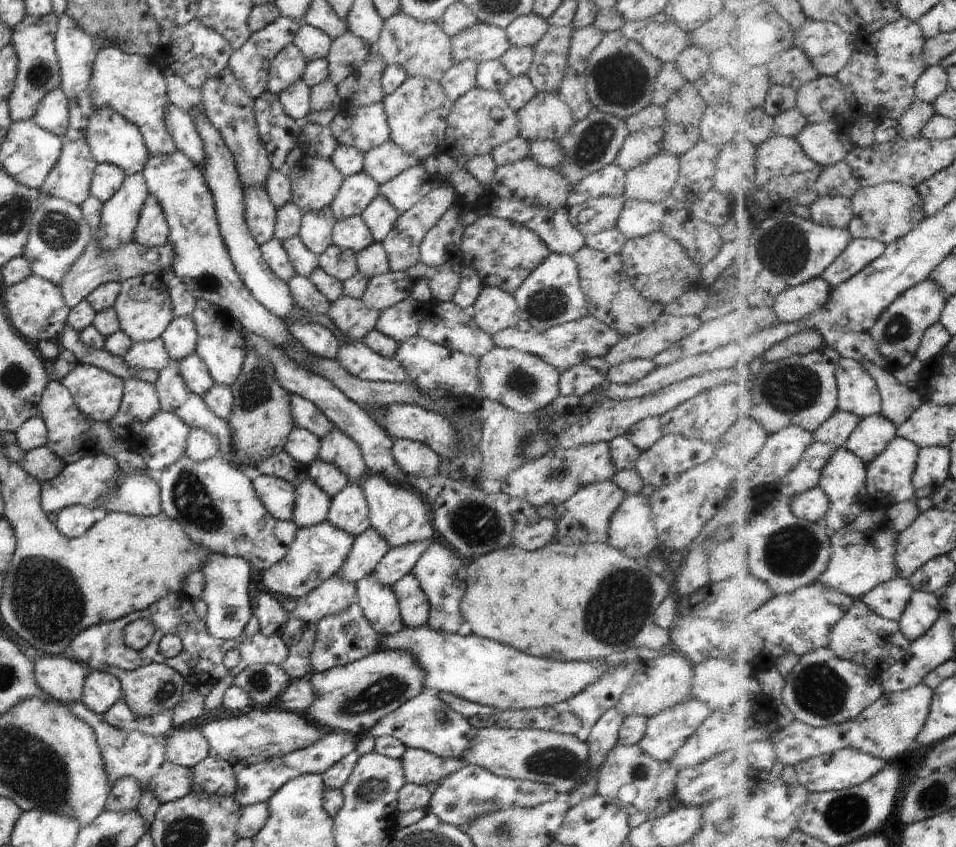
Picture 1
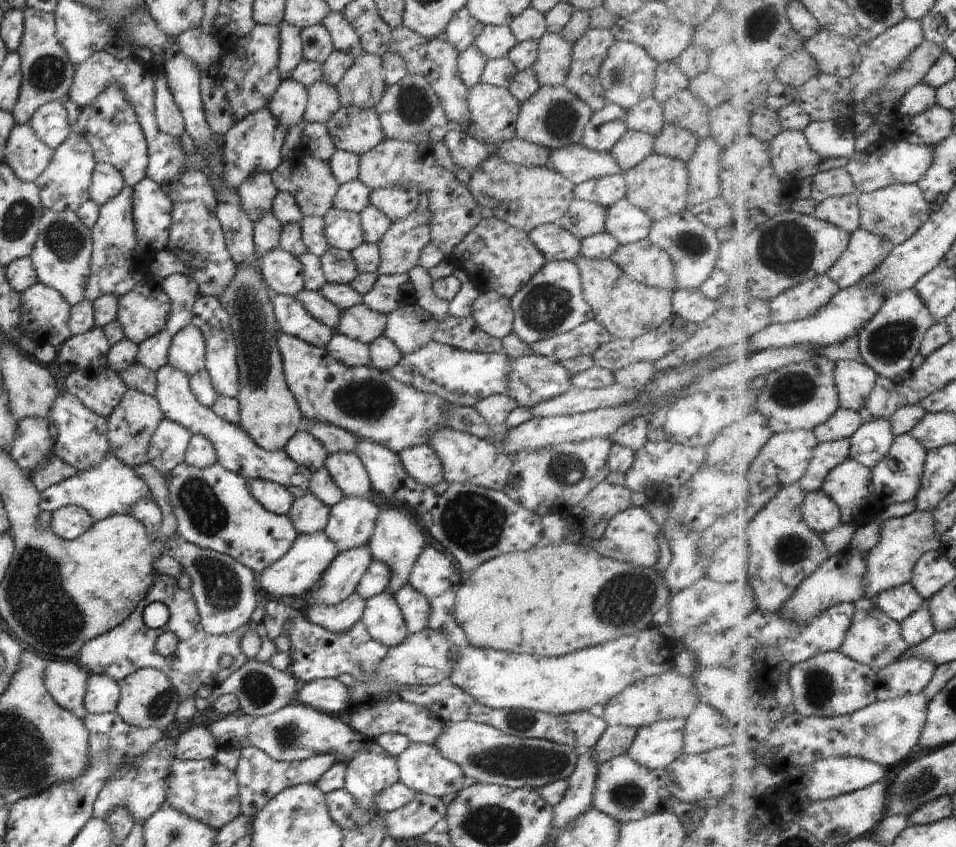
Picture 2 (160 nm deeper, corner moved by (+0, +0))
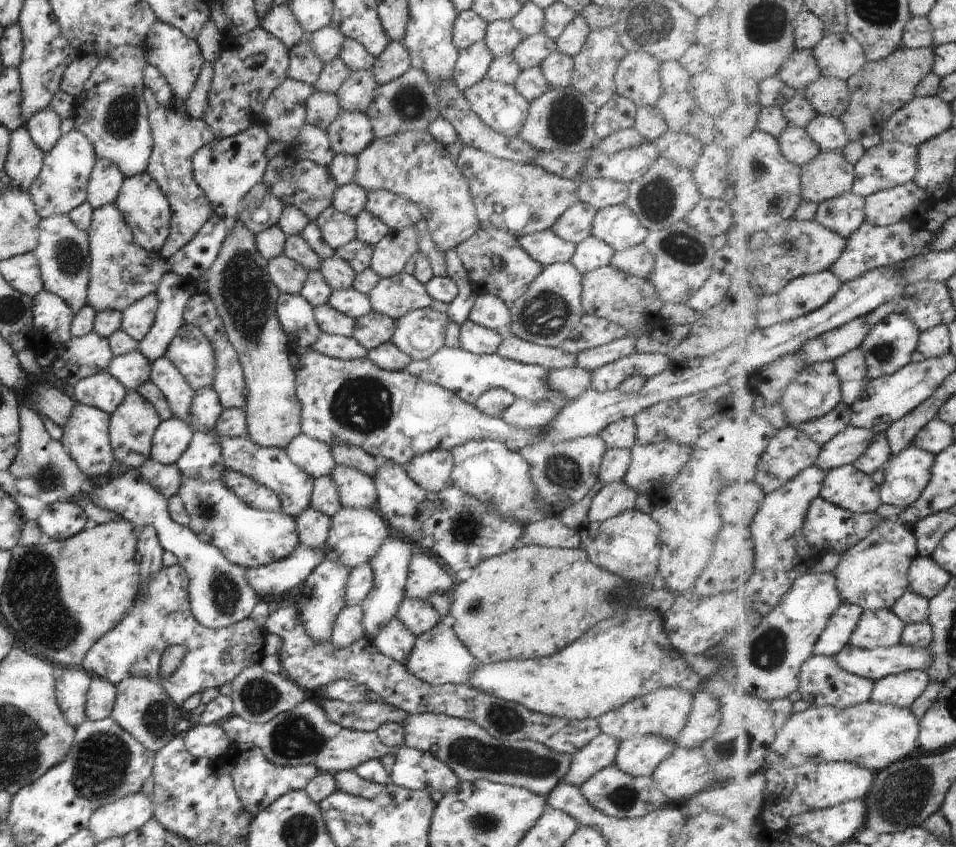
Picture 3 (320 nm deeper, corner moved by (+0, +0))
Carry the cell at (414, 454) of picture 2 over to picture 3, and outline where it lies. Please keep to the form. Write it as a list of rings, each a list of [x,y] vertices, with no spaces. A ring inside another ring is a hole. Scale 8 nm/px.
[[[447,450],[432,451],[414,457],[402,470],[424,490],[438,494],[452,486],[453,454]]]

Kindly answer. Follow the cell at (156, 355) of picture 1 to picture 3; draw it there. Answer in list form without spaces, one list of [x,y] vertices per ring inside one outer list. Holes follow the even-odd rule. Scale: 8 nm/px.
[[[170,272],[163,274],[155,292],[159,303],[154,322],[148,334],[139,342],[138,348],[150,364],[164,357],[169,342],[172,342],[178,329],[185,323],[183,312],[196,290],[195,282],[191,278]]]

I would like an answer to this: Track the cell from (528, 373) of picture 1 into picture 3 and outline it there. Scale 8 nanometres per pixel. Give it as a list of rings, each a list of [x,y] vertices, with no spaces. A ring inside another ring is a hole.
[[[578,366],[550,369],[547,373],[547,383],[551,389],[571,399],[591,387],[591,372]]]

